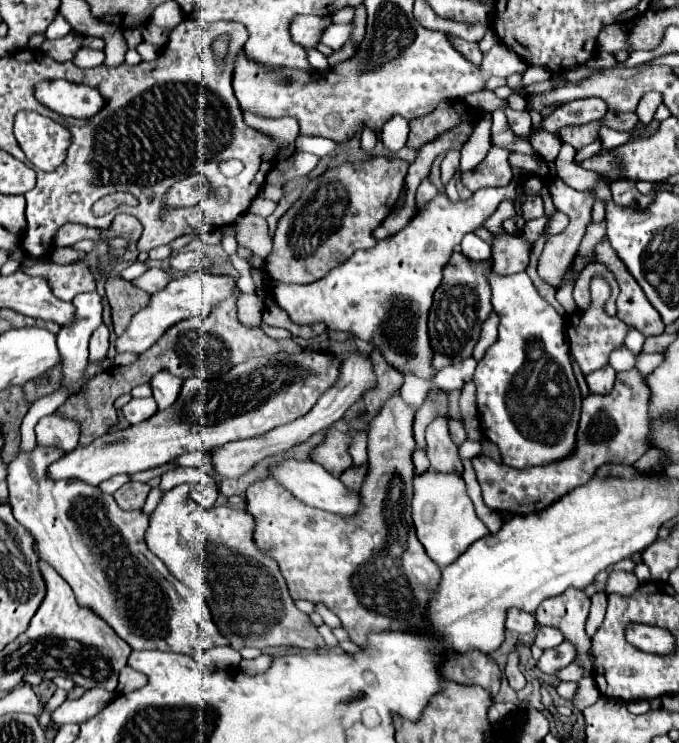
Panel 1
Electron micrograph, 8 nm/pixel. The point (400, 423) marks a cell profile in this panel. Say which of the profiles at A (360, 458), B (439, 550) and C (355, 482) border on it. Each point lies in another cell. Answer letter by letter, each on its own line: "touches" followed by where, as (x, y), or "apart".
A: touches (366, 449)
B: touches (415, 528)
C: touches (364, 478)

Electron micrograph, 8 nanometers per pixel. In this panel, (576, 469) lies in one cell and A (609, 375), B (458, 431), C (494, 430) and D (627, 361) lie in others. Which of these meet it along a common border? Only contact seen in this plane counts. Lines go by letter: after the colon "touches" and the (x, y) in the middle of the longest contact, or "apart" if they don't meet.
A: touches (611, 388)
B: apart
C: touches (557, 458)
D: touches (625, 370)

